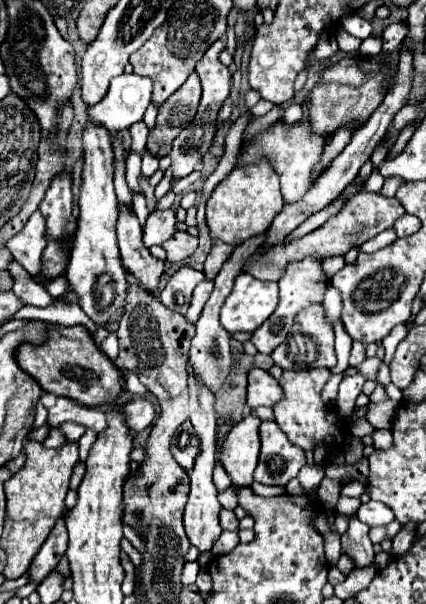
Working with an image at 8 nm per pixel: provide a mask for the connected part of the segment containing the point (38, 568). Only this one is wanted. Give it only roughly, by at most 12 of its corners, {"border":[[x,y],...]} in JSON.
{"border":[[61,517],[27,569],[41,583],[57,567],[67,547]]}

